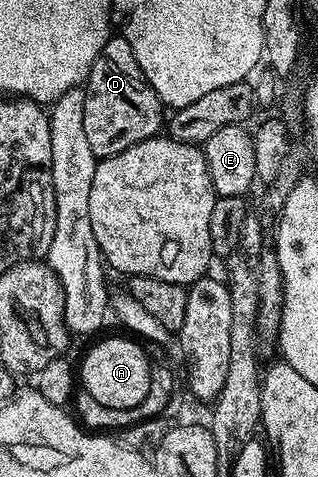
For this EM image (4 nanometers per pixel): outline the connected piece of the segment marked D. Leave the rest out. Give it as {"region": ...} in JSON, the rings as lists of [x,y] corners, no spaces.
{"region":[[[112,36],[104,44],[100,56],[90,69],[84,83],[86,95],[84,96],[84,133],[88,136],[88,145],[92,147],[94,157],[101,160],[111,158],[144,140],[155,137],[158,130],[164,126],[164,107],[152,84],[144,76],[140,64],[136,64],[136,56],[132,56],[132,44],[128,44],[125,36]]]}

